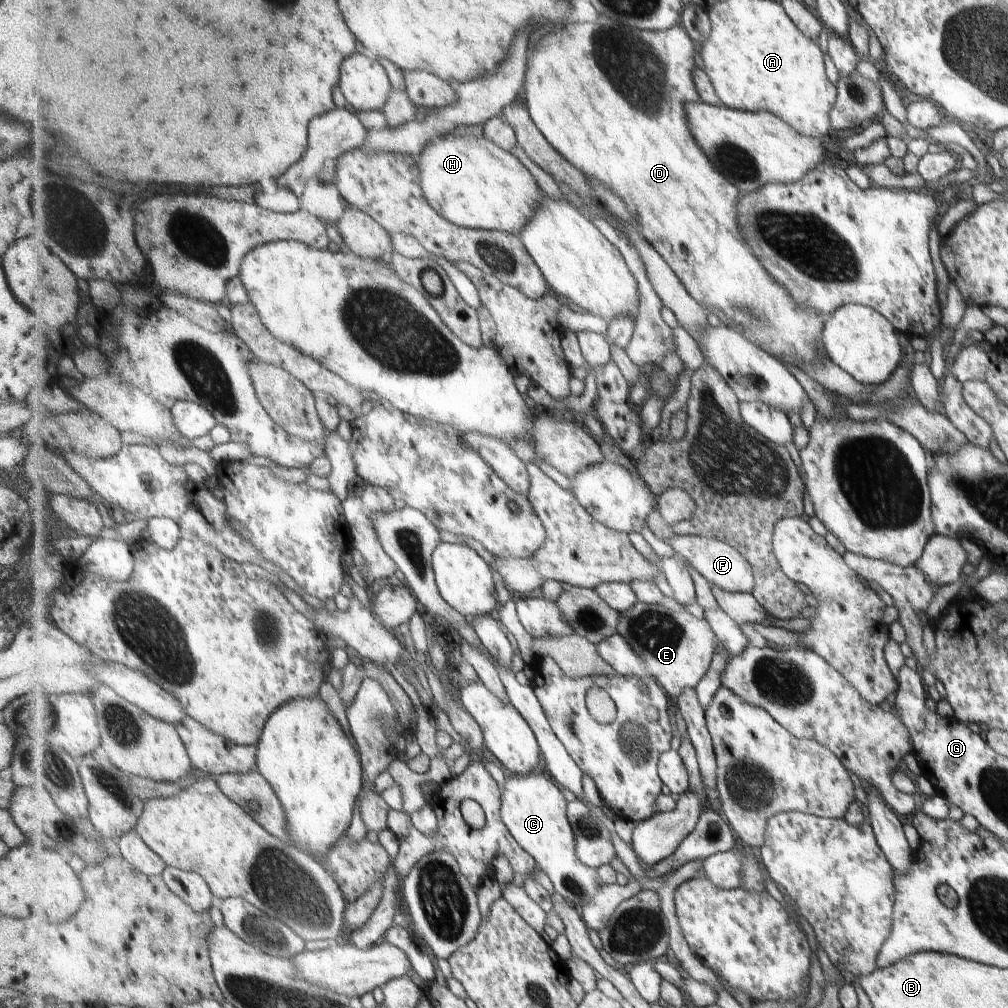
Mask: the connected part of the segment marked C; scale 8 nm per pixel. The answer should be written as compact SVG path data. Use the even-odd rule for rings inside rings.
M538 771L530 775L512 775L509 780L505 780L503 787L500 814L517 842L535 858L539 868L547 874L554 885L554 890L562 894L576 910L582 912L584 908L591 906L596 901L603 884L599 879L597 868L578 857L576 832L568 815L569 802L564 792L557 786L557 782L546 772Z

